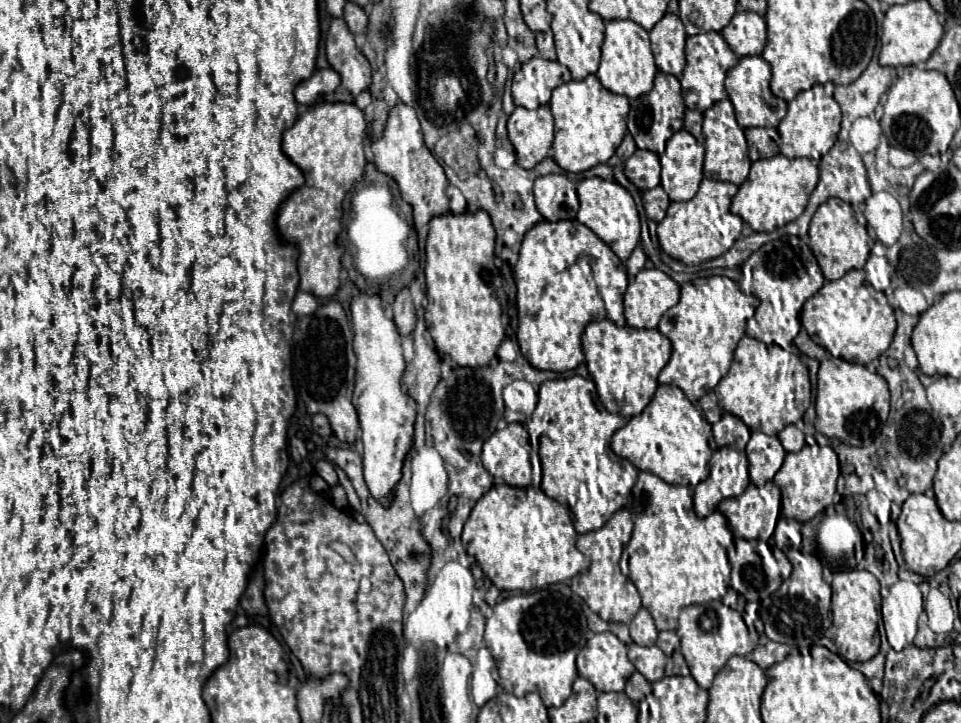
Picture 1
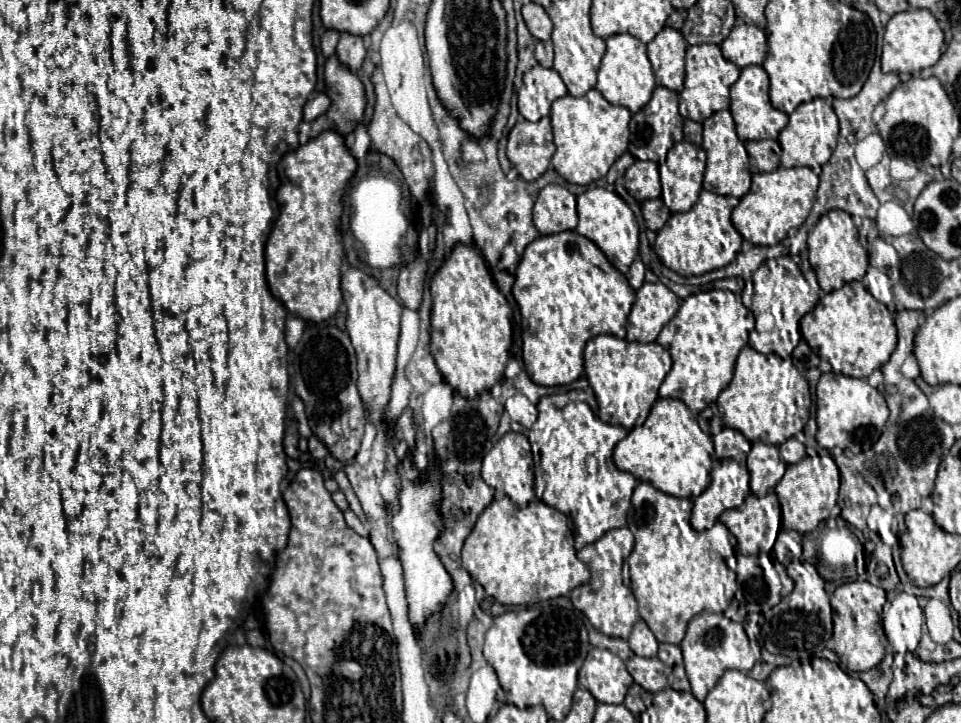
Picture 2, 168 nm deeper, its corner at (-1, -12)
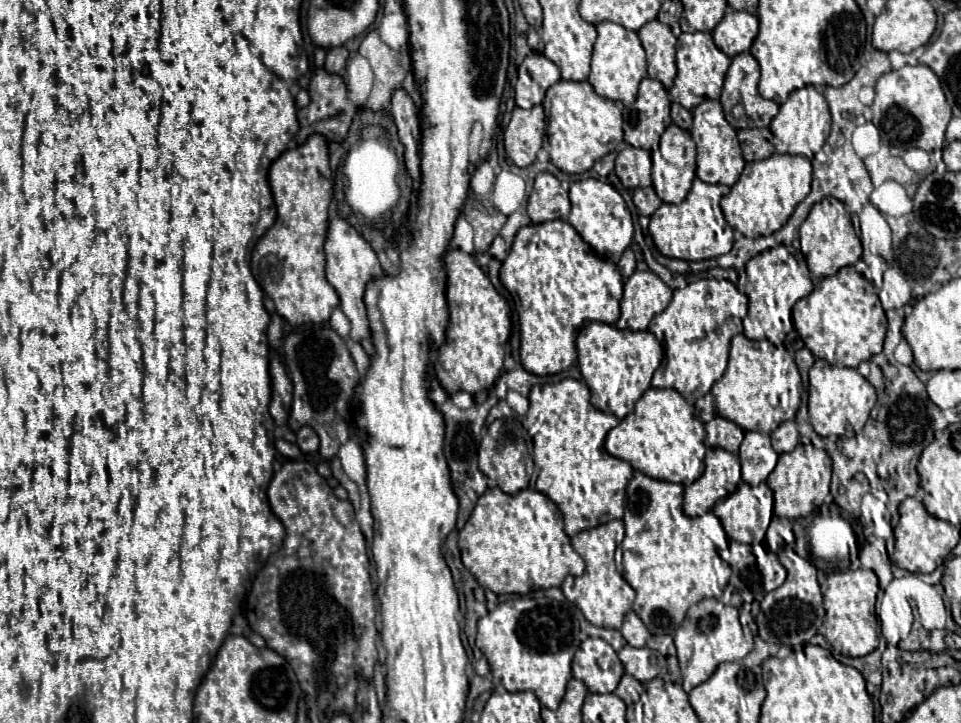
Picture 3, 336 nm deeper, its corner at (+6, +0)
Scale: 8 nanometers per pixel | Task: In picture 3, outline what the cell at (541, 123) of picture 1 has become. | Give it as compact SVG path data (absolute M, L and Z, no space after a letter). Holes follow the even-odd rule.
M541 105L533 109L513 109L513 117L505 129L505 153L517 167L535 161L545 133L545 113Z

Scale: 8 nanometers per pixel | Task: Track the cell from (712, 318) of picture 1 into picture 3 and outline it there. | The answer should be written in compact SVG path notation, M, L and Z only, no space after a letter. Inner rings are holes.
M699 279L695 283L689 283L683 289L673 291L673 299L669 307L655 315L649 323L649 331L663 343L665 347L665 359L661 367L655 371L651 380L652 387L661 389L677 389L687 403L695 403L699 397L707 395L711 391L711 385L723 375L727 367L729 357L729 343L735 335L743 333L742 320L748 313L748 298L737 291L737 287L731 281L721 279Z

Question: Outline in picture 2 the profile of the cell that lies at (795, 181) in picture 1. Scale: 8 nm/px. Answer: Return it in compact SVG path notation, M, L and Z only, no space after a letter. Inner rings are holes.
M778 167L770 173L756 173L752 175L750 191L732 211L732 223L746 241L754 245L776 245L806 221L816 199L816 189L818 177L810 167Z

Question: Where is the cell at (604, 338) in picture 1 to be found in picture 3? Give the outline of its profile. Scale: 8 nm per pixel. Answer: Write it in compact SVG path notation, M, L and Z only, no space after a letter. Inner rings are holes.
M595 321L595 323L589 323L585 329L581 329L577 337L577 363L579 363L579 371L585 383L589 385L593 407L607 411L607 413L611 409L611 413L619 419L629 415L635 403L639 401L639 397L651 387L651 377L655 369L659 367L661 359L663 359L663 345L649 331L621 331L615 325Z

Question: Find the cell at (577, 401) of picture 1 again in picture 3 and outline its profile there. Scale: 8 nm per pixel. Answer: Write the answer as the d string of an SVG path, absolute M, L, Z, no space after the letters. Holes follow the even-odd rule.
M563 379L555 385L551 383L535 385L529 393L529 411L523 417L523 426L527 430L525 443L535 465L529 488L541 491L551 501L555 501L555 505L563 513L565 533L569 537L577 535L579 531L593 529L599 523L623 517L625 487L629 483L629 477L633 475L633 467L627 461L611 457L603 445L607 431L611 431L617 425L619 425L619 419L615 415L601 413L589 403L589 389L583 381Z

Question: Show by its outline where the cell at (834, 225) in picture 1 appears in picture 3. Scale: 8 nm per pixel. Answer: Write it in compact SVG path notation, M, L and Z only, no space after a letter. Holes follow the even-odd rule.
M825 197L813 205L809 217L799 228L799 241L800 252L805 255L813 283L817 283L825 277L831 277L841 267L855 265L862 256L862 244L853 229L851 215L843 207L843 203L837 201L835 197Z

